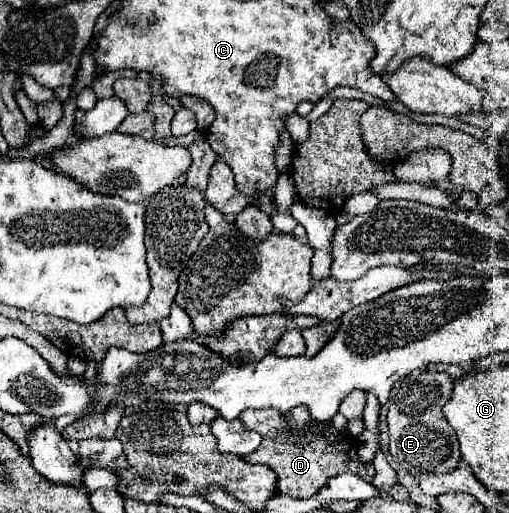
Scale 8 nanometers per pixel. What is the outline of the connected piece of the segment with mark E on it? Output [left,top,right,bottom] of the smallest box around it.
[388,372,460,474]

